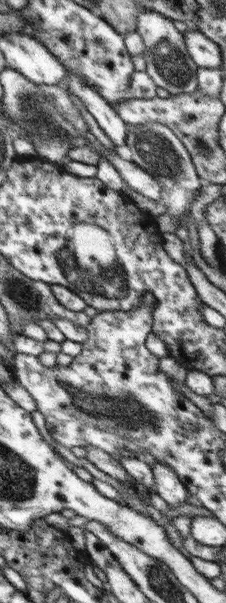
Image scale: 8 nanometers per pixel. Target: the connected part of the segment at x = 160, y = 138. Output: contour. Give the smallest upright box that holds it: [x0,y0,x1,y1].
[125,122,202,217]

